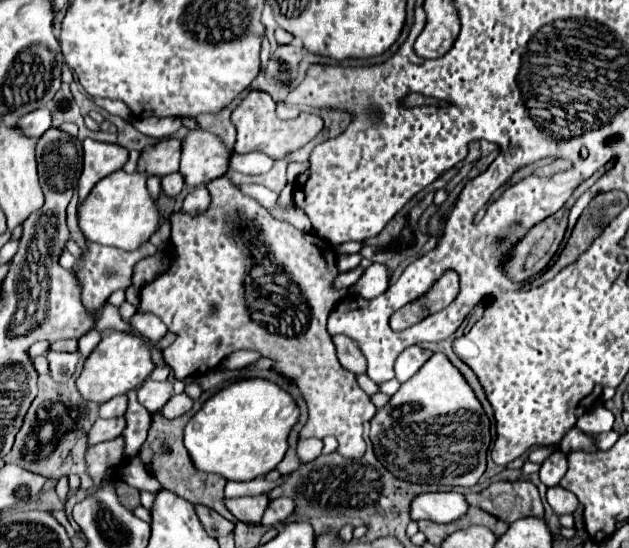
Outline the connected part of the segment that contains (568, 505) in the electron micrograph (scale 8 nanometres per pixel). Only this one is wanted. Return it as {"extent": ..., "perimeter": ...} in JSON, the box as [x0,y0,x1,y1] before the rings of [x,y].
{"extent":[546,486,578,516],"perimeter":[[[552,486],[552,488],[548,488],[546,500],[548,500],[548,504],[552,506],[552,510],[554,510],[556,516],[574,514],[574,512],[578,510],[578,498],[576,498],[570,490],[564,490],[562,486]]]}

